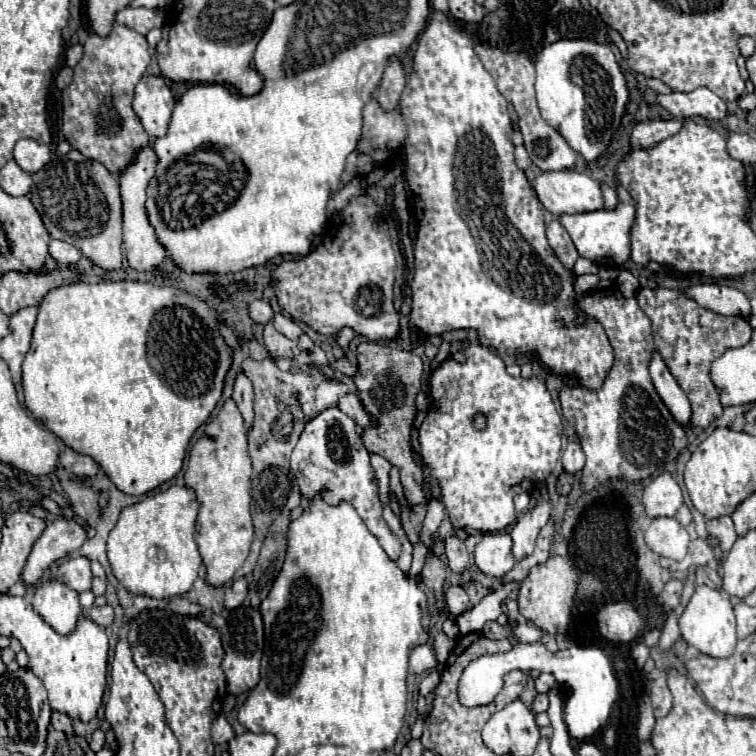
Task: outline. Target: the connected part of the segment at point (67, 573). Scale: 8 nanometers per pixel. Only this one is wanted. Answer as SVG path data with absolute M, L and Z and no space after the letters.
M74 556L66 562L62 562L56 570L56 580L72 588L74 592L90 590L92 572L90 572L90 560L84 556Z

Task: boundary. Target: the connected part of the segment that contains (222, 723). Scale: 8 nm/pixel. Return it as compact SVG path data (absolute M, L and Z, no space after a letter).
M220 714L220 716L216 718L216 722L214 722L214 726L212 726L212 738L214 738L216 744L228 744L228 742L234 738L234 730L232 730L232 726L228 724L226 716Z

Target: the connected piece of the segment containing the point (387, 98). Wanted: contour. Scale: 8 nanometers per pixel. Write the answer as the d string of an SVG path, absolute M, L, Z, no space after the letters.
M396 56L388 58L388 64L384 68L382 80L380 80L378 90L376 90L376 98L384 110L394 110L398 106L404 84L406 84L406 78L404 78L400 58L396 58Z

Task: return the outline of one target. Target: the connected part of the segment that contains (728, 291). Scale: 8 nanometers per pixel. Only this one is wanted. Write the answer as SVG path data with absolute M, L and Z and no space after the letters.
M696 284L684 290L688 298L698 302L702 308L708 308L724 316L750 316L750 300L744 292L722 286L722 284Z

